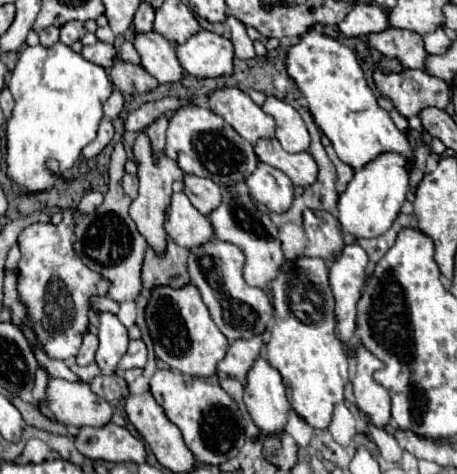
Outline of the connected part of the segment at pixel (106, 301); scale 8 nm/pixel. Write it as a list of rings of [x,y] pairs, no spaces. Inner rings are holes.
[[[95,297],[95,301],[91,301],[93,305],[95,305],[95,309],[99,309],[99,311],[109,311],[109,313],[113,313],[113,315],[117,315],[117,311],[119,311],[119,305],[115,303],[115,301],[111,301],[109,297]]]

